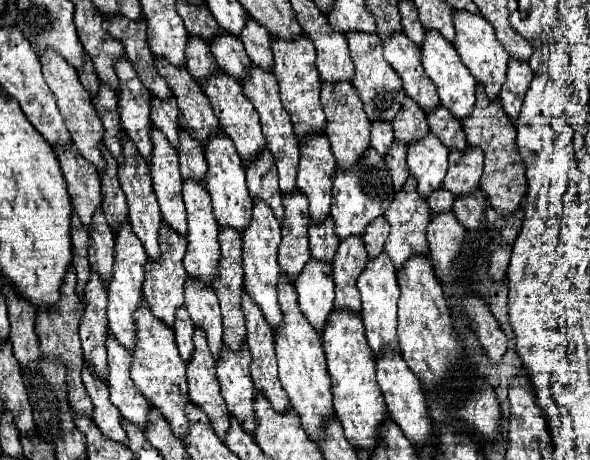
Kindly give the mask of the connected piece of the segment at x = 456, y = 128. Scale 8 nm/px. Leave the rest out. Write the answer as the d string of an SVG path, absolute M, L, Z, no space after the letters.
M437 106L433 112L427 114L429 130L449 148L449 150L465 150L467 140L463 134L461 122L443 106Z

